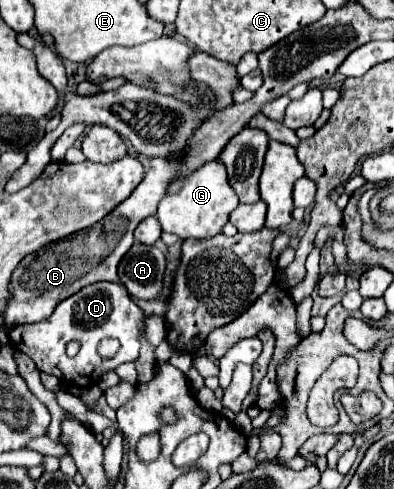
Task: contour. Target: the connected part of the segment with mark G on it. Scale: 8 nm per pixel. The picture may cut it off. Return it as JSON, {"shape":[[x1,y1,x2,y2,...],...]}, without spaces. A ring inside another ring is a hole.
{"shape":[[209,161,185,179,171,183,169,193,163,197,157,209,157,221,163,231,175,233,179,239,209,239,221,233,229,221,229,213,239,205,235,191,227,181,227,171,221,163]]}

